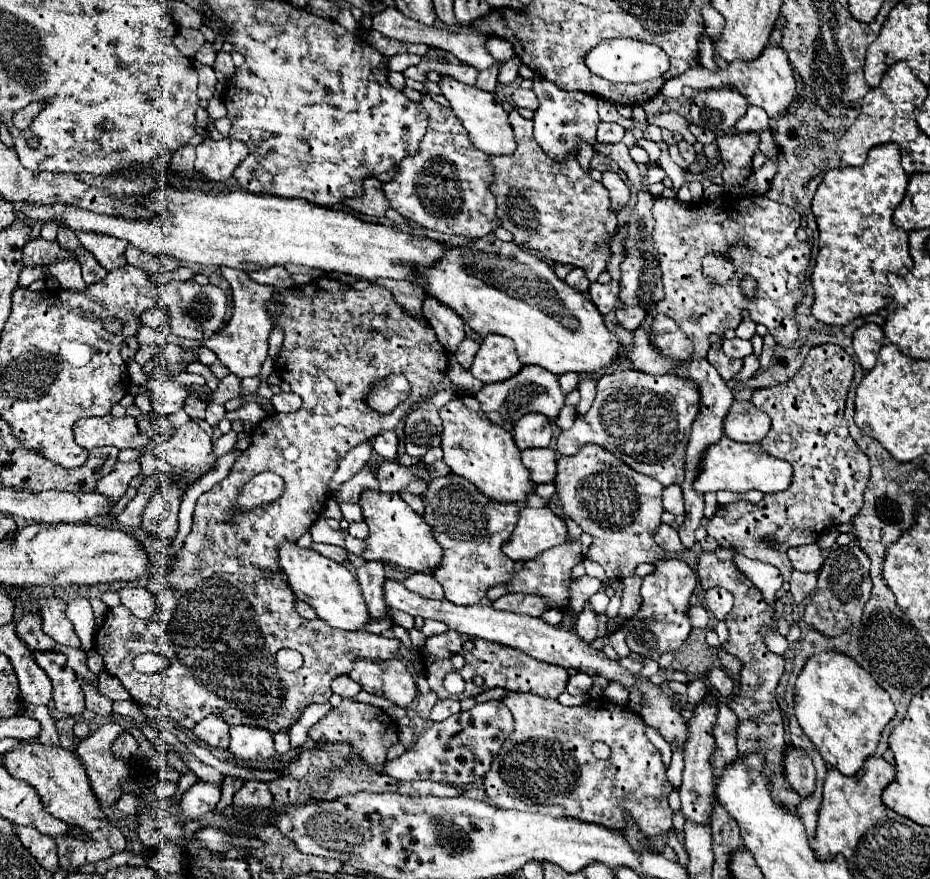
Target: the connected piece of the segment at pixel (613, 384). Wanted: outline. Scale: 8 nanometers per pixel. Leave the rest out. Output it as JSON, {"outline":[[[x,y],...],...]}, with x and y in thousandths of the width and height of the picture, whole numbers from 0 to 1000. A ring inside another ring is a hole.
{"outline":[[[660,422],[652,424],[643,431],[641,438],[641,454],[634,463],[634,468],[628,474],[619,474],[617,484],[602,493],[600,497],[600,513],[604,518],[619,518],[624,509],[632,504],[641,504],[656,515],[660,515],[665,522],[669,522],[673,529],[677,529],[682,536],[690,540],[699,540],[705,547],[710,547],[714,554],[723,549],[733,549],[735,545],[735,527],[738,527],[738,504],[742,495],[744,479],[751,470],[753,449],[746,436],[733,433],[727,427],[692,427],[686,422]]]}

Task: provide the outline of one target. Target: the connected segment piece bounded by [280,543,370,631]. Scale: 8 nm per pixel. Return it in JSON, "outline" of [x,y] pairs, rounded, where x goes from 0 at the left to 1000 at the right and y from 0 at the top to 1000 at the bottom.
{"outline":[[[303,618],[301,645],[308,652],[310,663],[312,663],[314,672],[318,675],[318,679],[323,684],[333,686],[340,693],[342,702],[346,706],[351,706],[353,711],[372,716],[372,718],[383,718],[398,706],[394,686],[389,681],[387,663],[383,661],[383,656],[376,652],[374,645],[370,645],[357,636],[351,636],[342,627],[327,625],[320,618]]]}

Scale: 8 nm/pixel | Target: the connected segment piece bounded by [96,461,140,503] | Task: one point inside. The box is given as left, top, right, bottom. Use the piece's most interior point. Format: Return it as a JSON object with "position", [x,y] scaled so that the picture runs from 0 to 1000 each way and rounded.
{"position":[125,548]}

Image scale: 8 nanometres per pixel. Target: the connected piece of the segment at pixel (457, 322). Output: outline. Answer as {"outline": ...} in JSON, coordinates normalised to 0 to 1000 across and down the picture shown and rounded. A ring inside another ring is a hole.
{"outline":[[[458,338],[454,347],[454,358],[462,363],[462,370],[469,374],[471,388],[480,395],[480,399],[488,402],[499,386],[499,365],[495,358],[484,354],[484,349],[475,347],[475,342],[467,338]]]}

